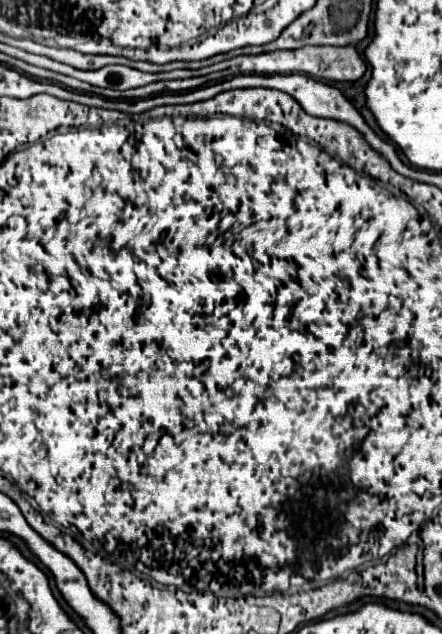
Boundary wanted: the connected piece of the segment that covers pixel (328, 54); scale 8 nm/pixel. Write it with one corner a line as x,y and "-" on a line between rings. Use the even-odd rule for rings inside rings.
304,45
300,49
284,49
284,51
272,51
272,53
262,53
258,55
242,55
222,61
206,67
206,83
224,79
230,73
230,69
237,74
256,73
256,75
276,75
276,73
306,73
316,79
326,79
326,81
356,81
364,75
366,65
362,57
358,55
356,47
346,45
346,47
314,47
314,45
-
218,71
218,73
213,73
-
210,74
210,79
208,79

